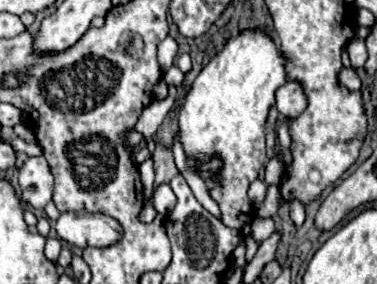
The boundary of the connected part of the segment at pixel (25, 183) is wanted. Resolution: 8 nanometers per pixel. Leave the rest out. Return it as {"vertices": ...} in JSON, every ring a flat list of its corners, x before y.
{"vertices":[[30,157,26,165,20,169,20,187,22,199,36,209,44,209,52,199,54,177,48,169,48,161,44,157]]}

